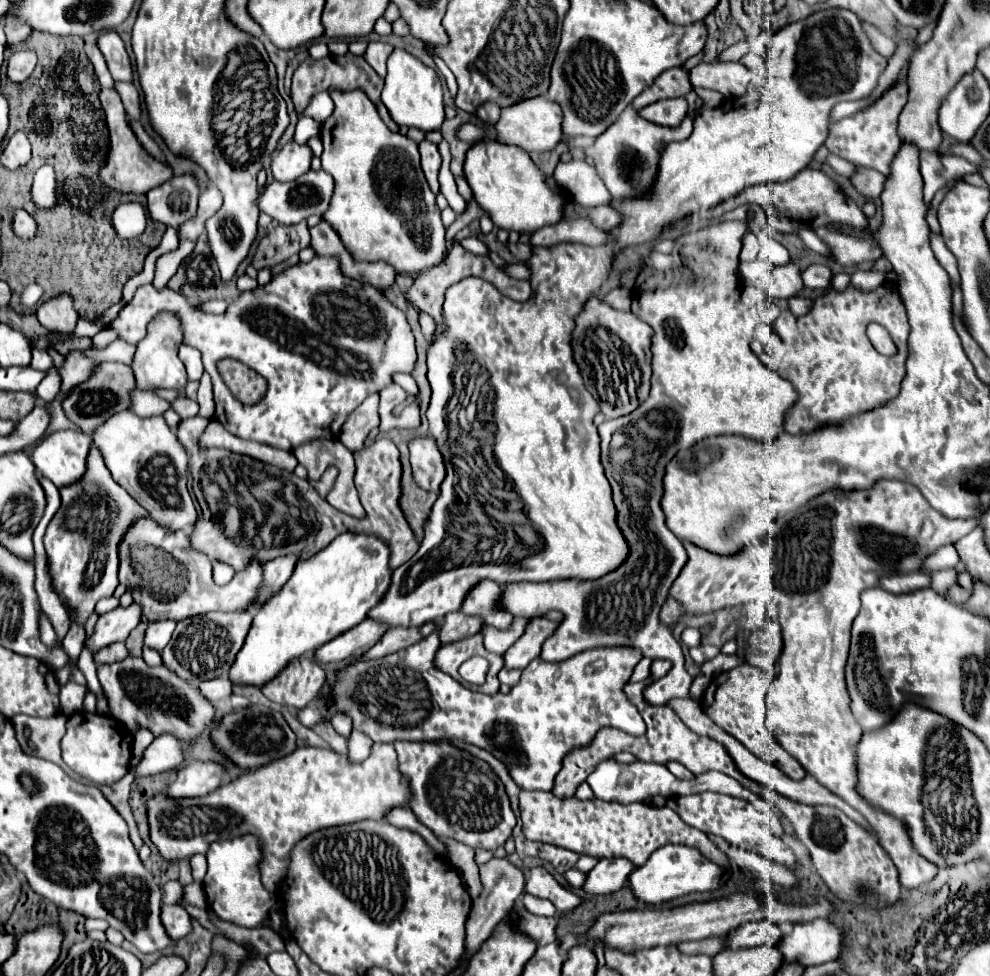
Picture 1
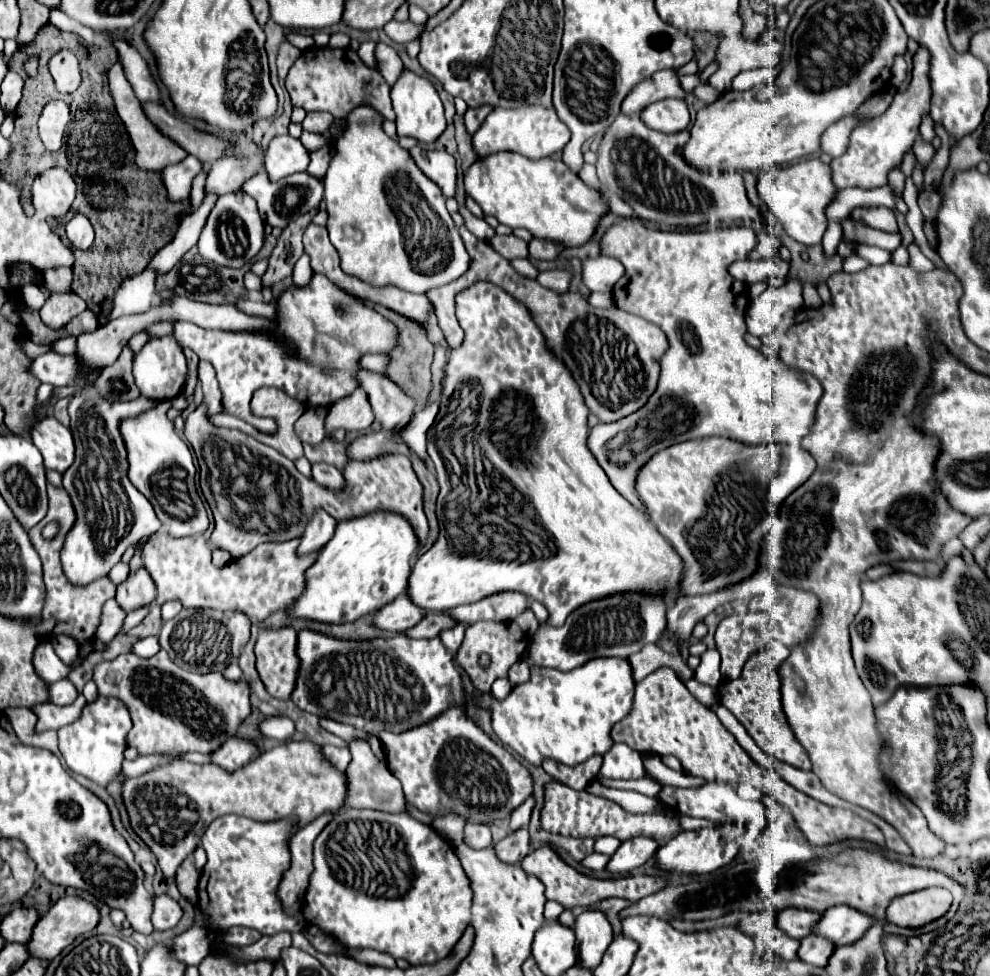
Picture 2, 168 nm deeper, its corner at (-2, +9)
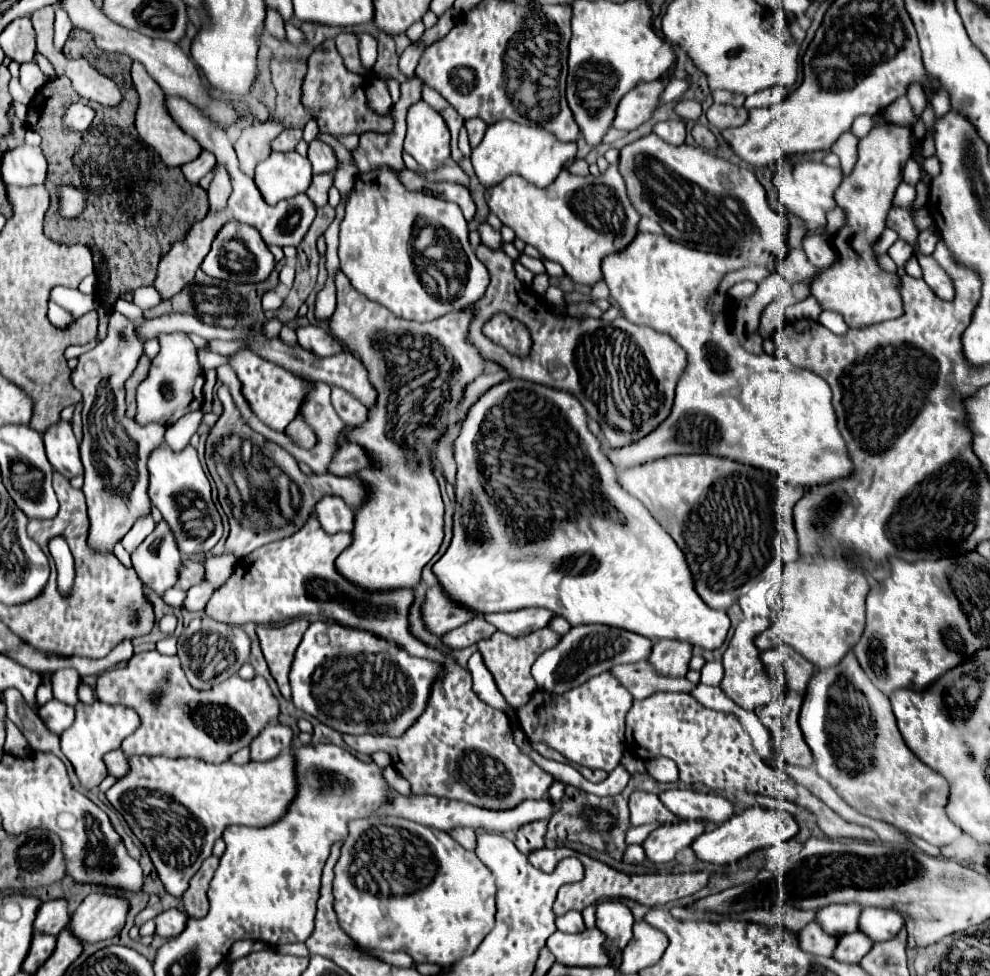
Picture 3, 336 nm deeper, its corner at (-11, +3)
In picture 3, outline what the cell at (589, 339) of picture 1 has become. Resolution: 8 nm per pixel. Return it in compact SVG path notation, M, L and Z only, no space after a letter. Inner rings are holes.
M479 245L477 259L491 273L491 283L483 299L471 305L479 307L479 315L469 329L469 339L485 357L503 365L511 377L567 391L577 397L585 407L587 417L601 425L611 449L619 449L643 439L665 421L665 417L671 413L675 385L685 373L687 365L685 351L669 335L651 327L635 325L625 317L617 317L611 323L591 317L577 319L569 315L557 319L543 299L533 297L531 287L517 281L513 261L503 251L491 251L485 245ZM495 313L507 313L509 317L527 325L533 341L527 357L507 353L507 349L495 345L483 335L483 325Z

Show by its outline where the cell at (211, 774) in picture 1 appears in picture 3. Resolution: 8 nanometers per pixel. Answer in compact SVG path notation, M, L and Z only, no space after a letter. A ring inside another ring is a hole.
M275 721L269 723L251 743L251 759L253 761L269 761L277 757L283 749L289 749L293 741L291 727Z

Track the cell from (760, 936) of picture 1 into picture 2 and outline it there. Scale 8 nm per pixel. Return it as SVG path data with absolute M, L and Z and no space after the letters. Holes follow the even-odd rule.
M782 909L776 913L776 927L786 931L794 939L810 935L812 925L820 919L820 913L808 909Z

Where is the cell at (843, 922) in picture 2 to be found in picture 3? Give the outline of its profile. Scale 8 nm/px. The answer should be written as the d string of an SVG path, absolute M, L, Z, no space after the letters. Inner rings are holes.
M865 907L859 921L859 931L867 933L873 941L887 941L905 927L901 913L893 909L871 909Z

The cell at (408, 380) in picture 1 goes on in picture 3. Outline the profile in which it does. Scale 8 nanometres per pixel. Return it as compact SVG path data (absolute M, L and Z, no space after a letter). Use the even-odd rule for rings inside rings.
M317 325L297 329L297 337L299 337L299 345L303 349L309 349L315 357L331 357L343 351L339 341L335 341L335 337L331 337L325 329Z

